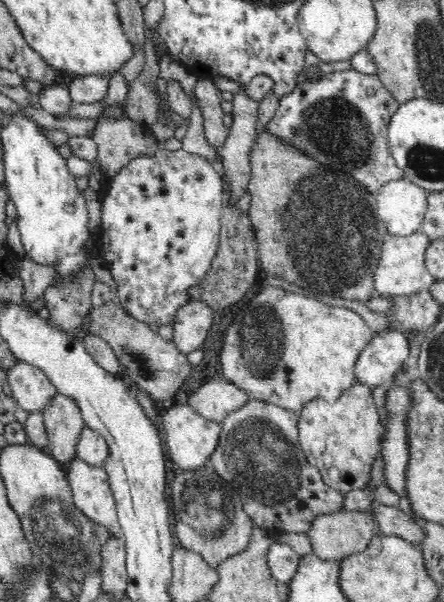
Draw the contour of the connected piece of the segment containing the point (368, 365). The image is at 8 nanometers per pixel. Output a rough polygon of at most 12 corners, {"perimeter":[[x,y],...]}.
{"perimeter":[[391,324],[359,355],[357,379],[390,384],[409,356],[409,334]]}

